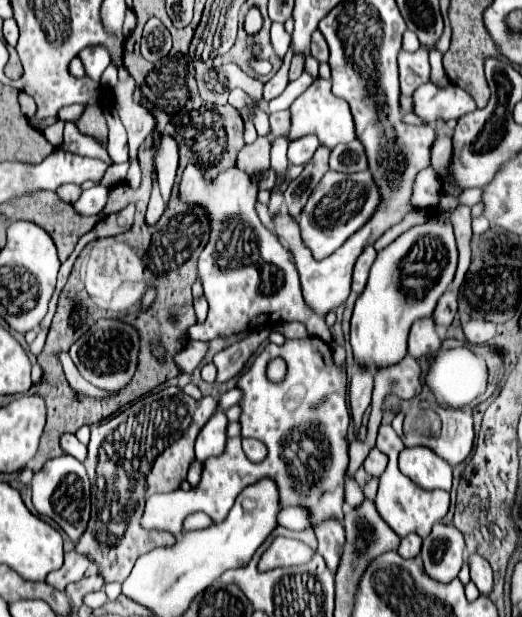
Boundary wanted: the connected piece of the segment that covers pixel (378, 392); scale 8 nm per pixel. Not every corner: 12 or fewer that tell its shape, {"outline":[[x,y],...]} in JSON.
{"outline":[[404,356],[376,368],[370,420],[380,426],[386,394],[420,394],[420,366]]}

